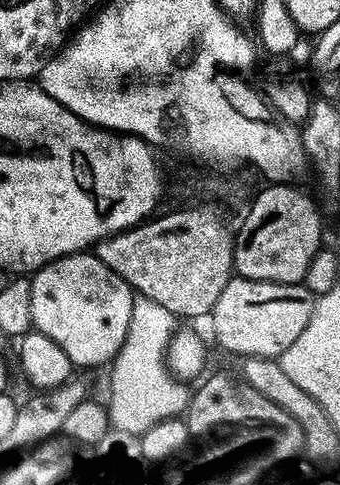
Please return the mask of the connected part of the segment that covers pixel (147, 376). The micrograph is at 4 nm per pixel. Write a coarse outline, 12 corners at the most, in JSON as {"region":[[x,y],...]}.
{"region":[[131,299],[125,342],[110,365],[112,424],[169,419],[158,350],[175,311]]}

